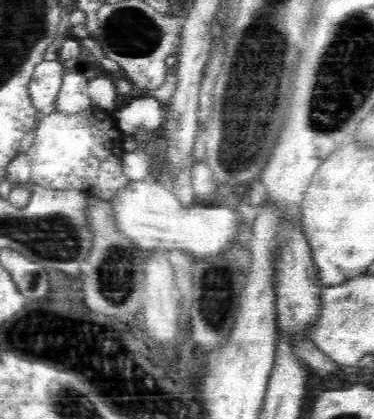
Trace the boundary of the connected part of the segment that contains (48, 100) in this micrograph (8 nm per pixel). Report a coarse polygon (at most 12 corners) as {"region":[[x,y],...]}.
{"region":[[42,61],[28,85],[42,115],[56,111],[64,63]]}

